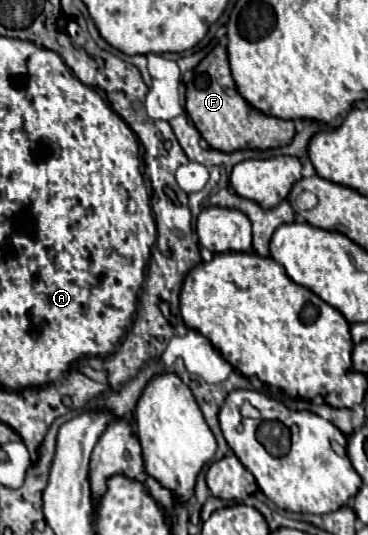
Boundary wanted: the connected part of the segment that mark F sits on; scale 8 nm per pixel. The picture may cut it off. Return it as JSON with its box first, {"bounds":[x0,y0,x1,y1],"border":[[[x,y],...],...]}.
{"bounds":[186,47,294,151],"border":[[[214,47],[194,69],[194,81],[186,85],[186,111],[200,131],[200,135],[208,141],[210,147],[218,151],[236,151],[236,149],[270,149],[280,147],[292,141],[294,137],[294,121],[278,119],[256,111],[236,89],[236,83],[230,73],[228,51],[226,47]]]}

